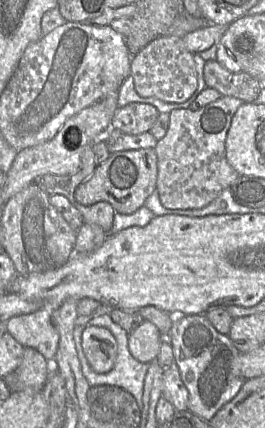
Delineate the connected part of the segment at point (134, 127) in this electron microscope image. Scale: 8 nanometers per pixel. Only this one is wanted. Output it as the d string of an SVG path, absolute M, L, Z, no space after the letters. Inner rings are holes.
M131 103L119 107L113 116L111 128L137 135L148 132L156 123L159 111L148 103Z

